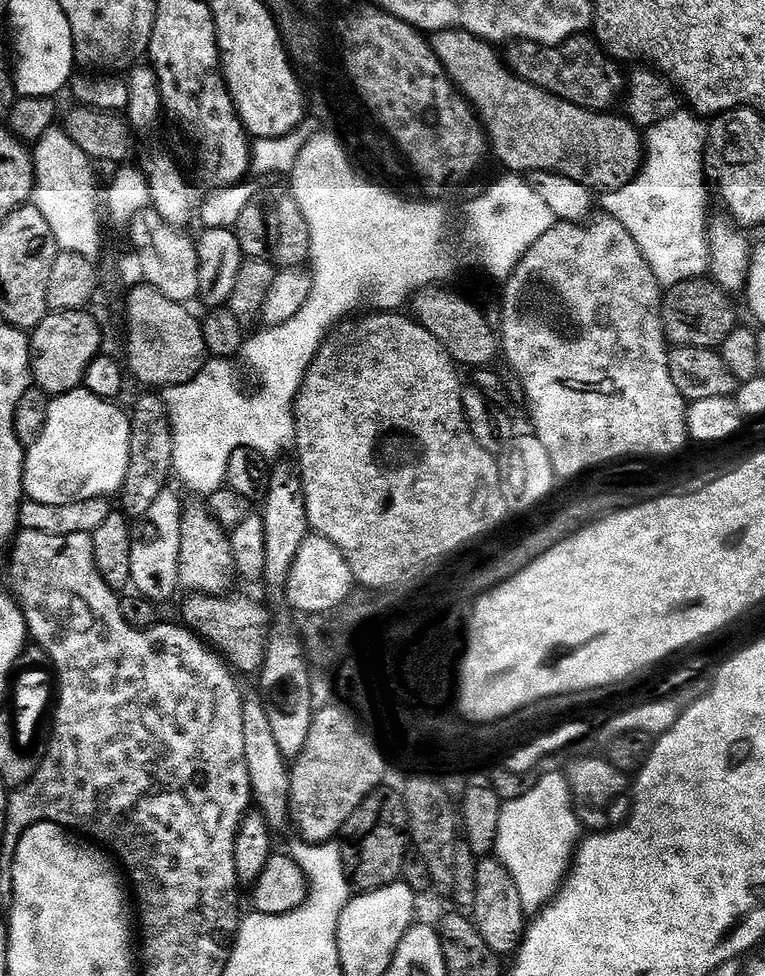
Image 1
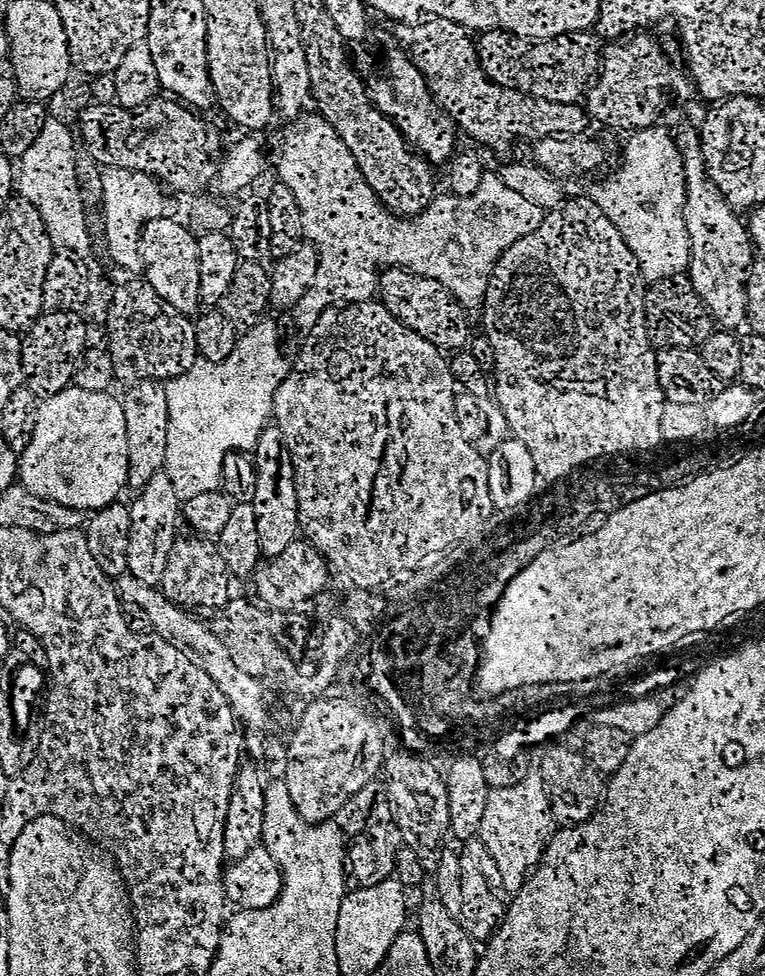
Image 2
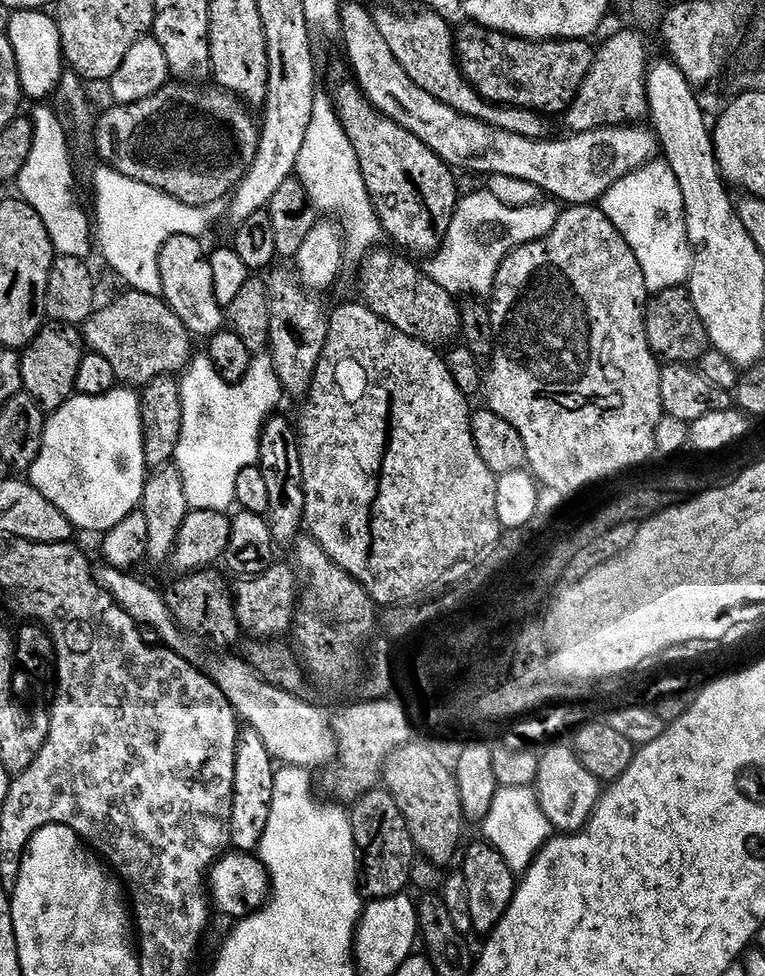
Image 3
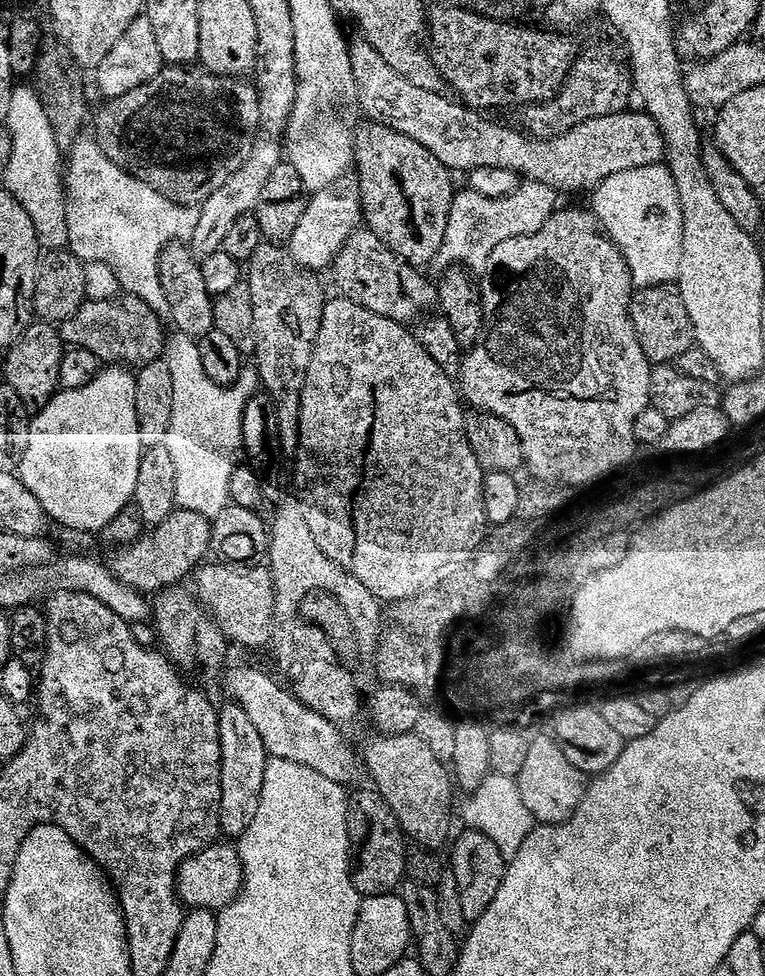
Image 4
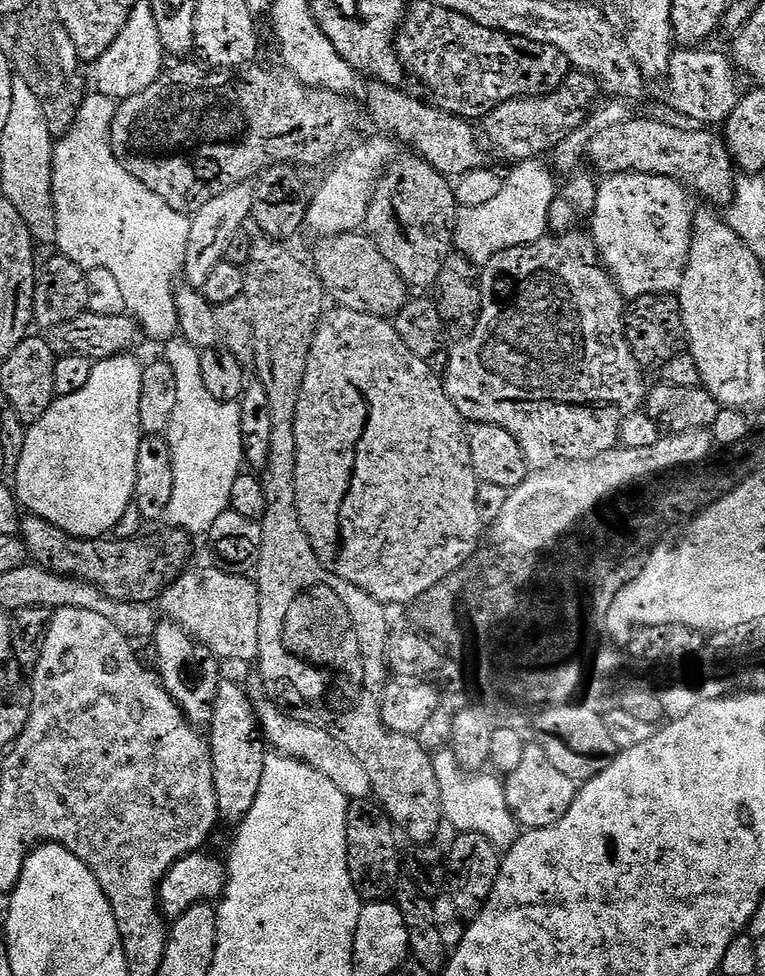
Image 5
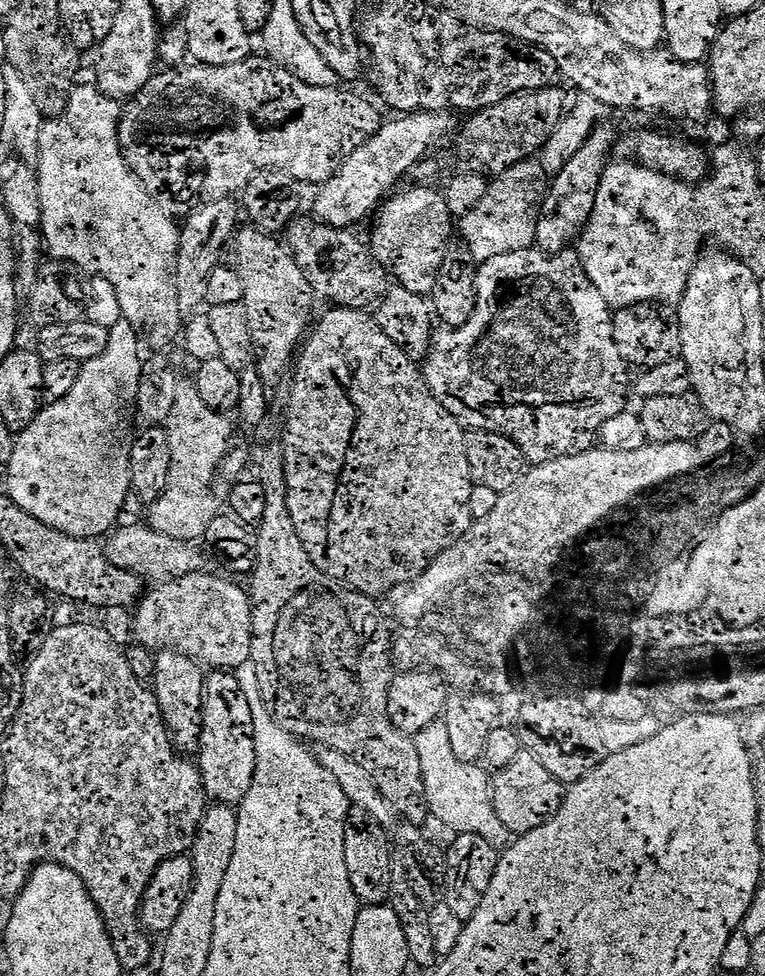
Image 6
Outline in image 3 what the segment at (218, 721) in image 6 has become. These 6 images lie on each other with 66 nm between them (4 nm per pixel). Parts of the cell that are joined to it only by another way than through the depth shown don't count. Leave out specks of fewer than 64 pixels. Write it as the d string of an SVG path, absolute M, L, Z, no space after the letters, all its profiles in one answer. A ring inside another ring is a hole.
M249 728L241 729L236 742L235 782L231 802L231 843L239 851L252 852L259 847L263 822L269 817L269 803L273 800L275 769L273 758L257 732Z

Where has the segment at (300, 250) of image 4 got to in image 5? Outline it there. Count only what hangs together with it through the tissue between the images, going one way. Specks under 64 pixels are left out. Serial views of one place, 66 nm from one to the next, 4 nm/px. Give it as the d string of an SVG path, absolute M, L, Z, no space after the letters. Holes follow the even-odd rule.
M384 134L375 135L352 150L348 152L346 150L333 163L334 168L327 174L318 190L313 191L309 199L304 228L306 232L316 235L317 239L359 231L363 227L378 175L395 160L397 155L391 137Z

